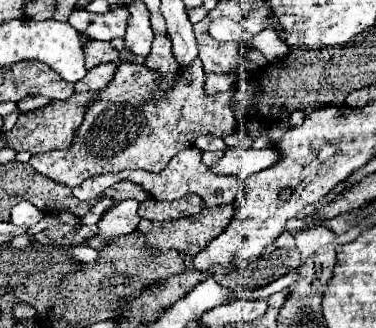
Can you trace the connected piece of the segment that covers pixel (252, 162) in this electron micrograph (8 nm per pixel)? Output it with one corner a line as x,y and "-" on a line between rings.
228,147
226,153
218,159
218,163
214,163
210,167
210,171
220,173
220,175
240,173
242,181
246,181
246,177
250,177
252,173
256,173
260,169
266,169
266,167
274,165
274,161
278,161
278,153
272,147
265,149

